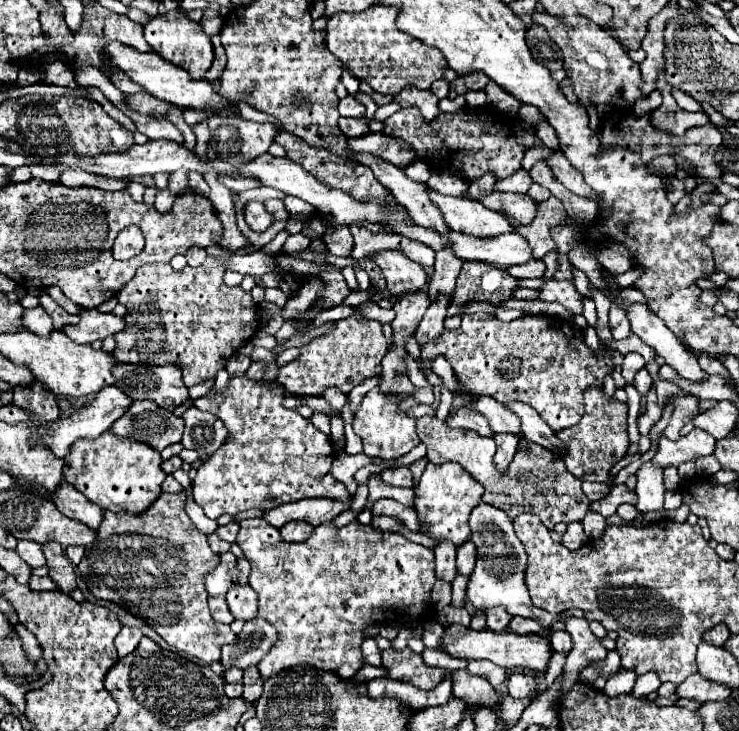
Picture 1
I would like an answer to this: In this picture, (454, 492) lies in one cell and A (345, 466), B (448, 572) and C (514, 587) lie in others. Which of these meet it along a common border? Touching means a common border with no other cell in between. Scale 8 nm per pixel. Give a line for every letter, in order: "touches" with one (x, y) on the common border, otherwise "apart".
A: apart
B: touches (449, 540)
C: touches (469, 517)

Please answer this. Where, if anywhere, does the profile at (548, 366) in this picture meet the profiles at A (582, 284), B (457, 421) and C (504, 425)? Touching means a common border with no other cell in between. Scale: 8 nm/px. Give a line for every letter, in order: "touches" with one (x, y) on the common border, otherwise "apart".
A: apart
B: touches (460, 409)
C: touches (490, 397)

